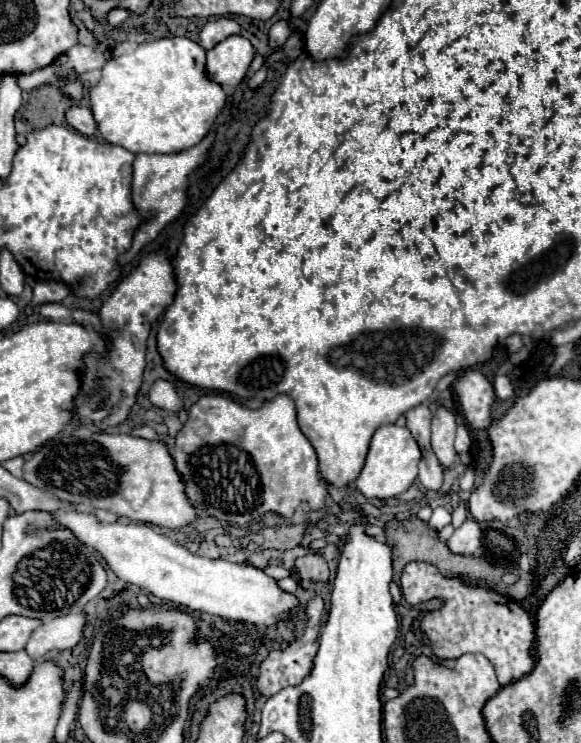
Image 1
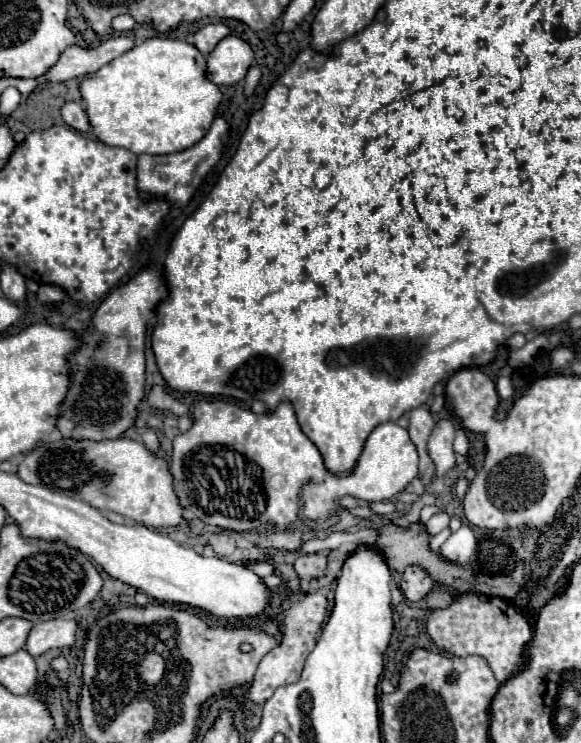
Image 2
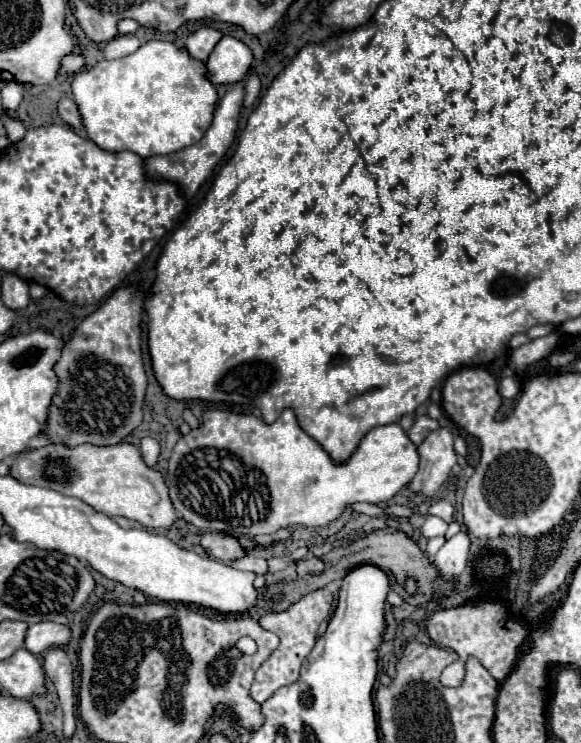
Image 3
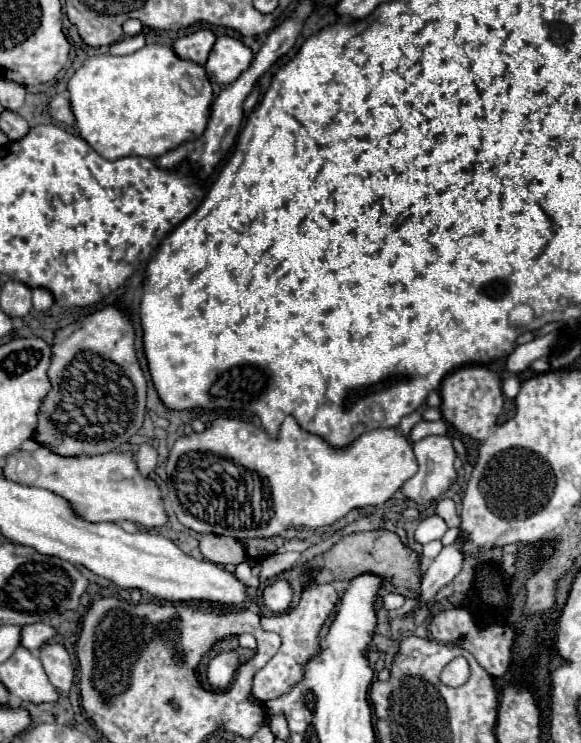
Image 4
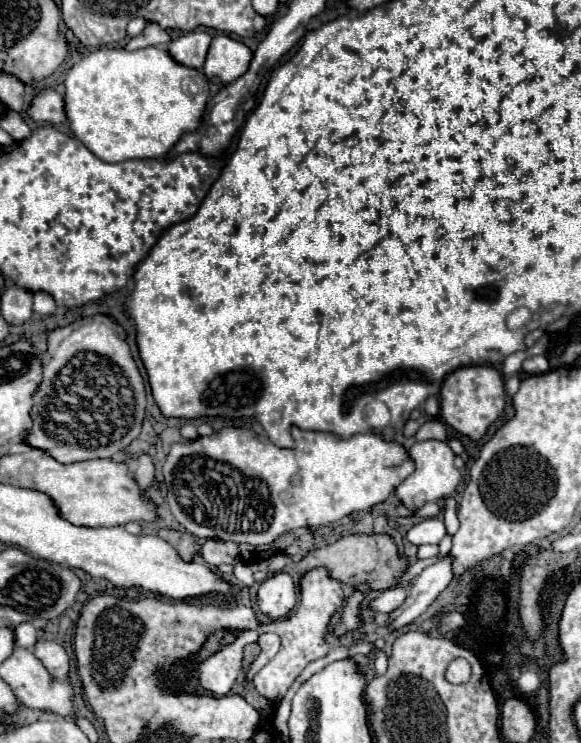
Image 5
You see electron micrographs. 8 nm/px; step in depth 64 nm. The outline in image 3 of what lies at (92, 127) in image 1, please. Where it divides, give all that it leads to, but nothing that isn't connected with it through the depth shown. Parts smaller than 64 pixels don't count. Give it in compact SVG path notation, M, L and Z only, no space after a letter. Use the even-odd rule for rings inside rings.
M62 98L58 104L58 116L72 128L82 128L82 116L72 98Z

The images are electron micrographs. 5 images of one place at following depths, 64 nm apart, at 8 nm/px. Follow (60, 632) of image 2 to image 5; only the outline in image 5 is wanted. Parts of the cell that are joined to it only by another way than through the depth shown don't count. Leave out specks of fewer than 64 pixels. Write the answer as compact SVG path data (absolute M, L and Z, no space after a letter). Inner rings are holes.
M20 624L14 630L16 630L16 646L22 648L34 648L34 644L44 636L44 630L32 624Z

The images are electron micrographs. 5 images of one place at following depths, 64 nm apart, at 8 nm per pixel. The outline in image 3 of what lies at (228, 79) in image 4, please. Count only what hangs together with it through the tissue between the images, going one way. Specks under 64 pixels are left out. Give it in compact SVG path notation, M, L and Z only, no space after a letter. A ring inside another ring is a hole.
M224 36L208 58L208 80L212 84L236 84L248 74L252 60L252 50L244 42Z

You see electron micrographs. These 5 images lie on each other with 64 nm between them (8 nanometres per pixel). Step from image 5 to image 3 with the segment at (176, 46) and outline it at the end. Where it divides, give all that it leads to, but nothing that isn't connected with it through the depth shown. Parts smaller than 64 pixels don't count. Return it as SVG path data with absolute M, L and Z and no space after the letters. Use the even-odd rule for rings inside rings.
M204 26L204 28L196 30L194 34L190 34L184 46L186 46L186 50L188 50L192 56L196 56L198 60L206 62L206 58L210 56L210 52L214 50L214 46L218 44L218 40L220 40L222 36L224 36L224 34L222 34L220 30L210 28L210 26Z

